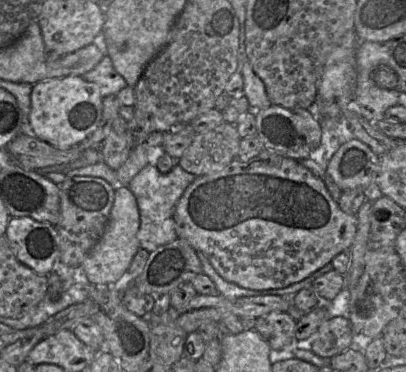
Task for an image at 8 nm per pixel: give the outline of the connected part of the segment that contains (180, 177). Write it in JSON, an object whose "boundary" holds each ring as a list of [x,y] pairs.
{"boundary":[[[146,142],[140,145],[145,148],[148,165],[131,180],[129,189],[137,200],[140,213],[137,239],[141,248],[152,252],[159,246],[168,244],[178,238],[173,219],[174,209],[178,200],[196,176],[186,172],[179,164],[173,165],[172,169],[166,174],[160,173],[156,165],[159,158],[166,154],[162,145],[151,146]]]}

